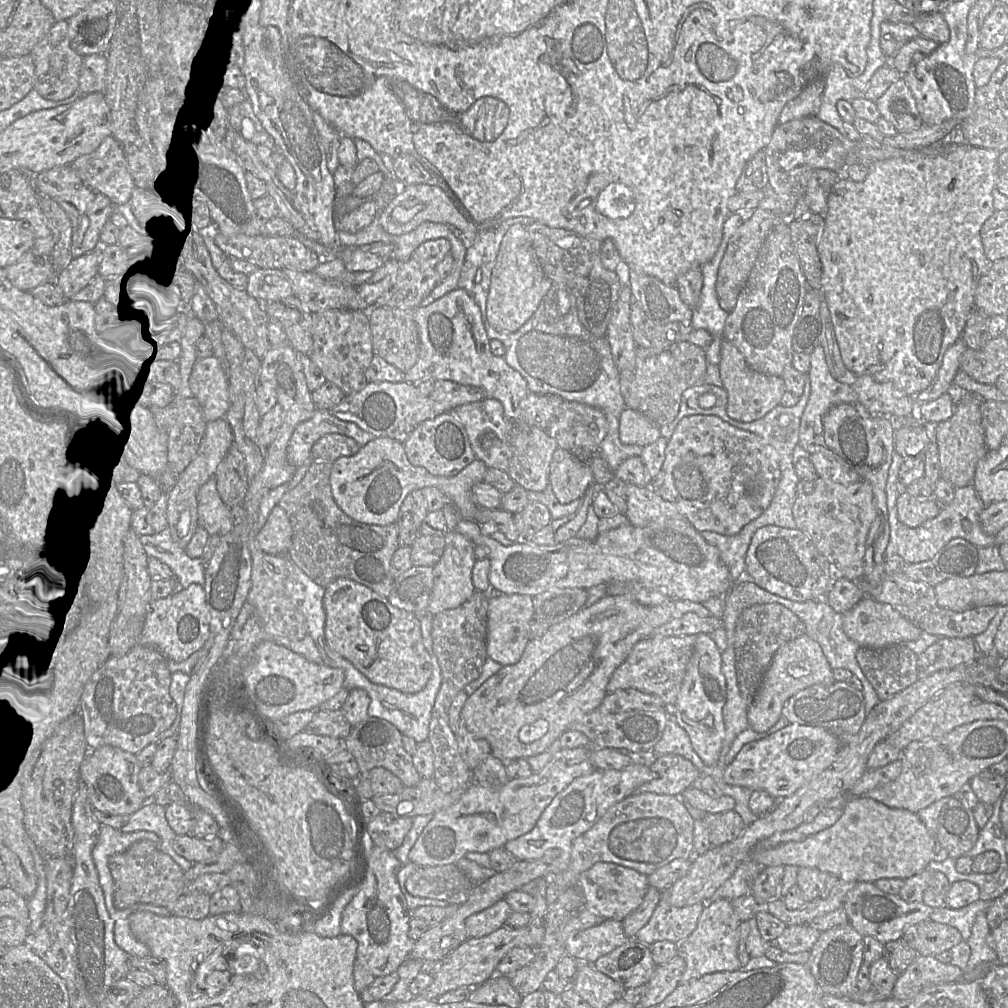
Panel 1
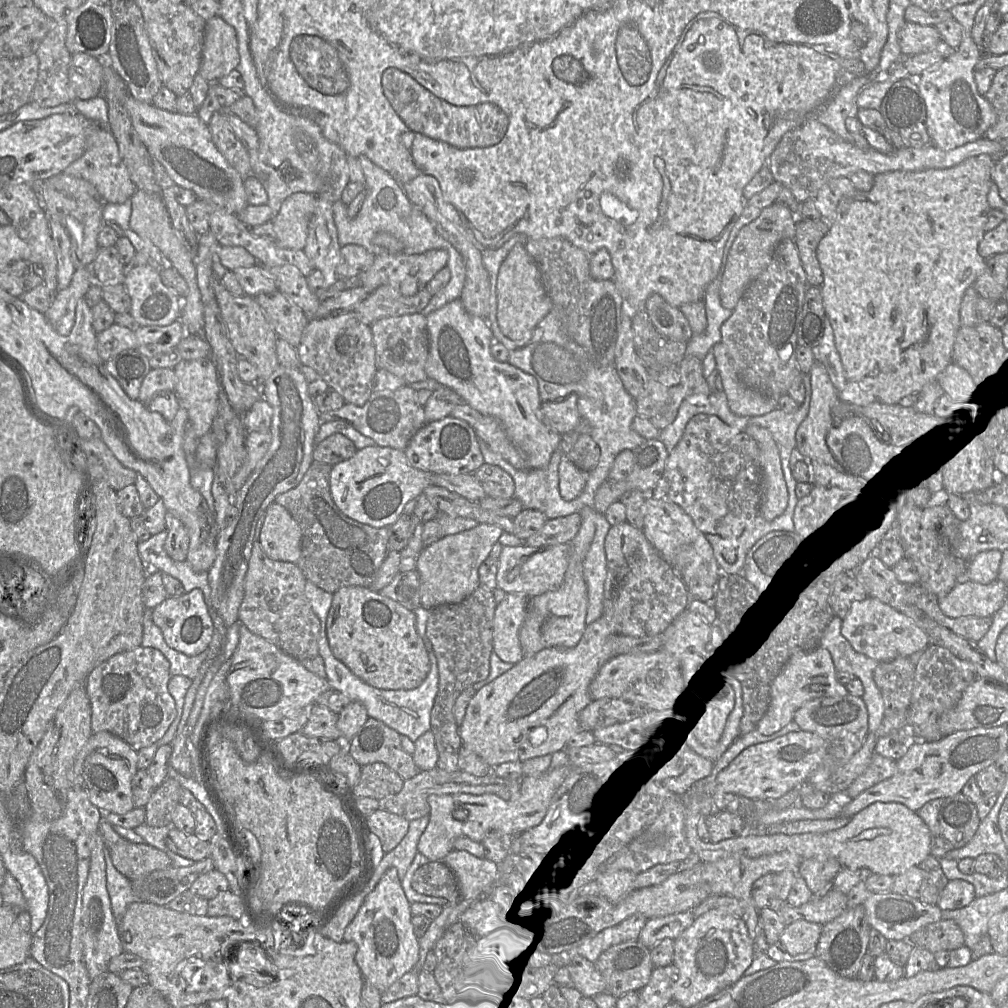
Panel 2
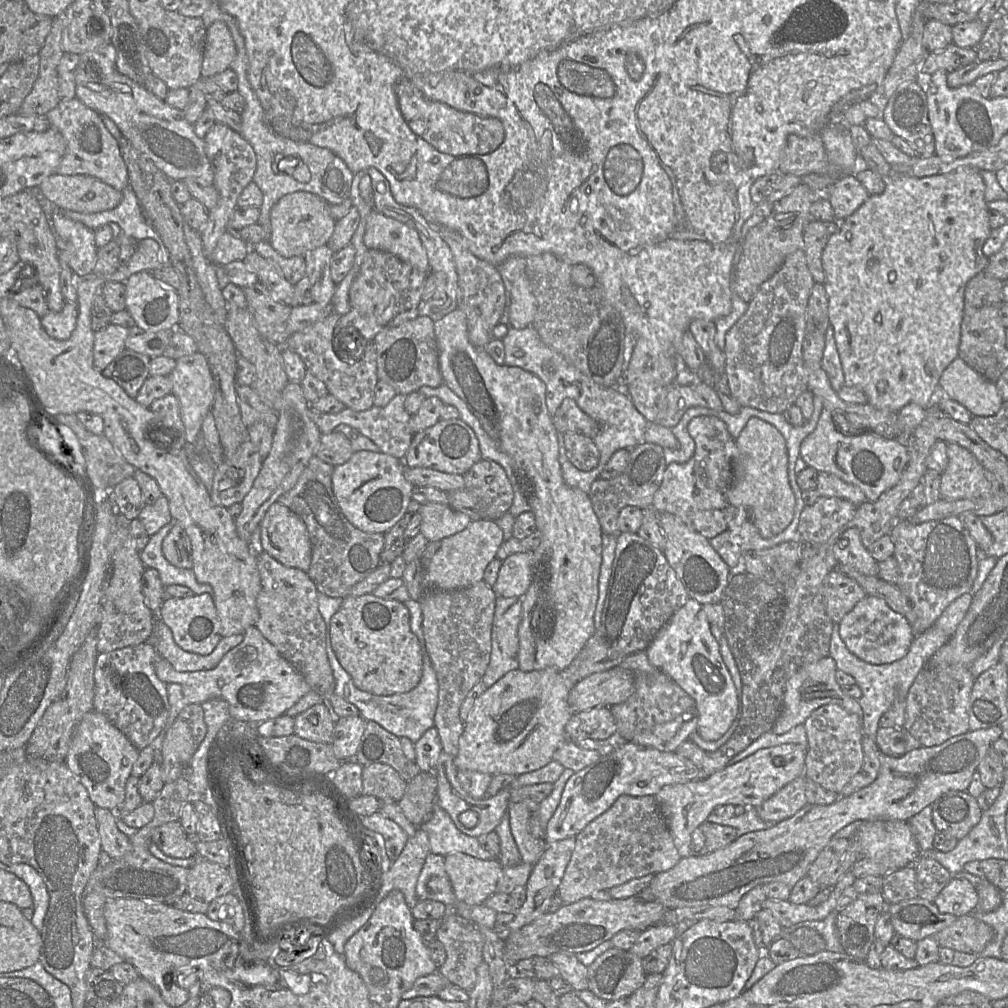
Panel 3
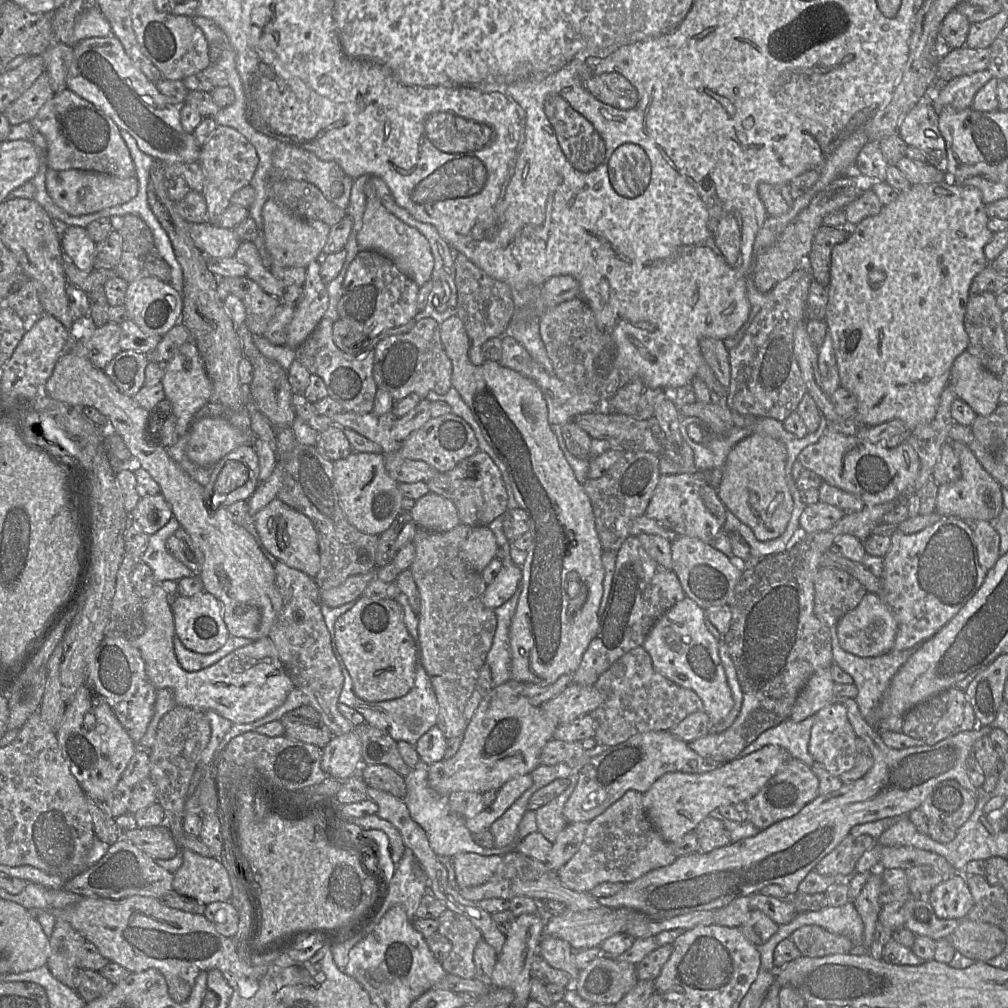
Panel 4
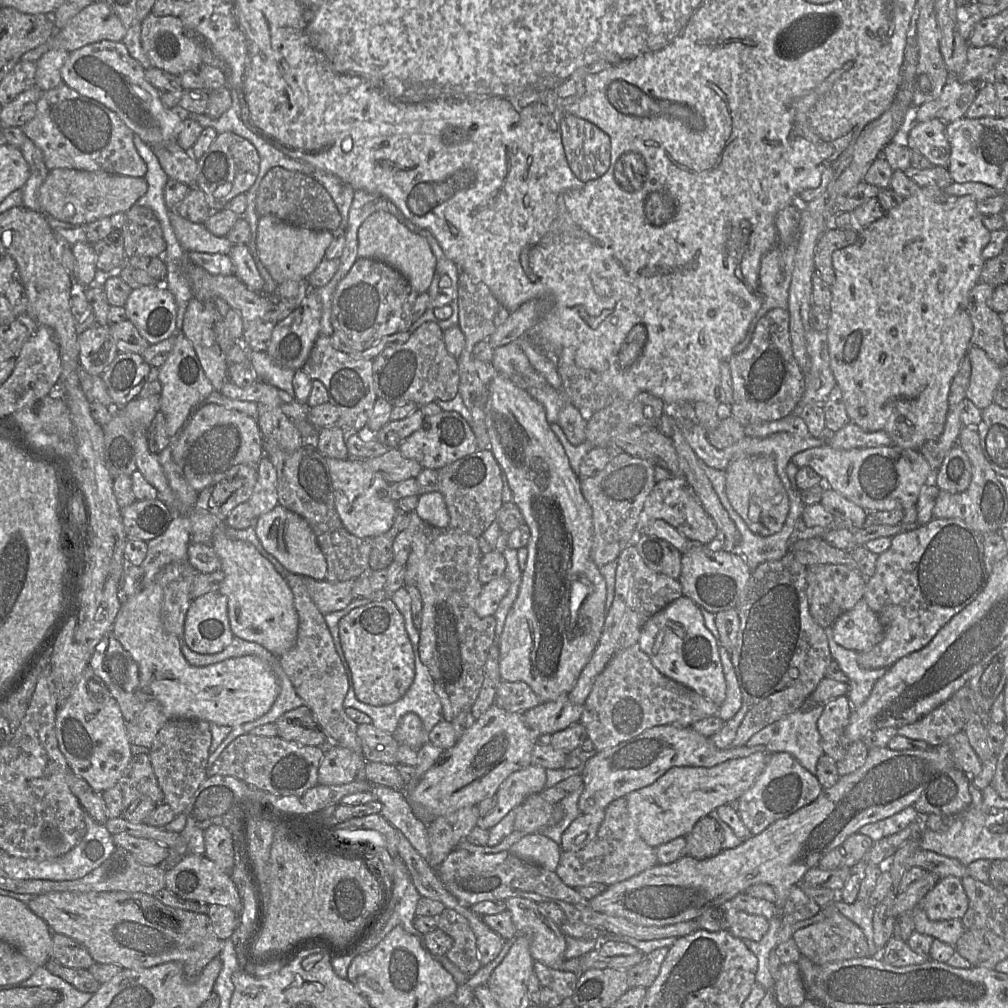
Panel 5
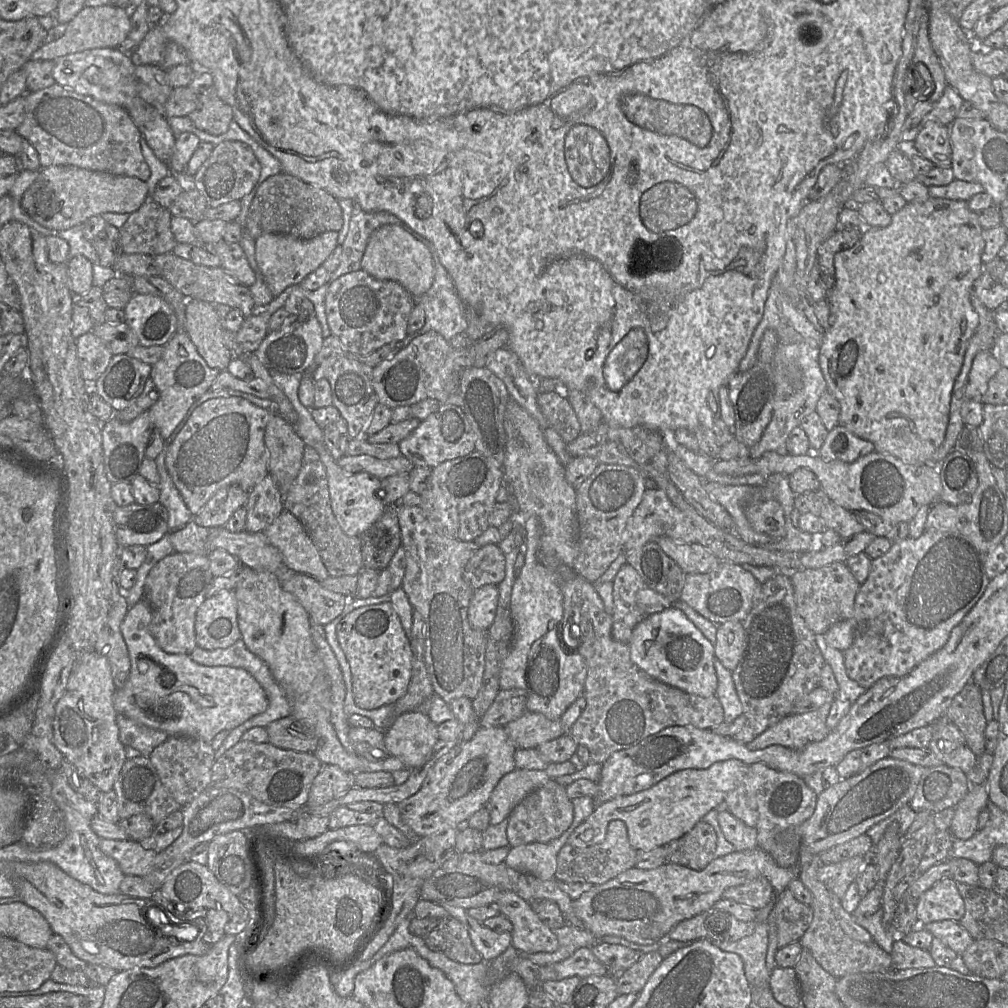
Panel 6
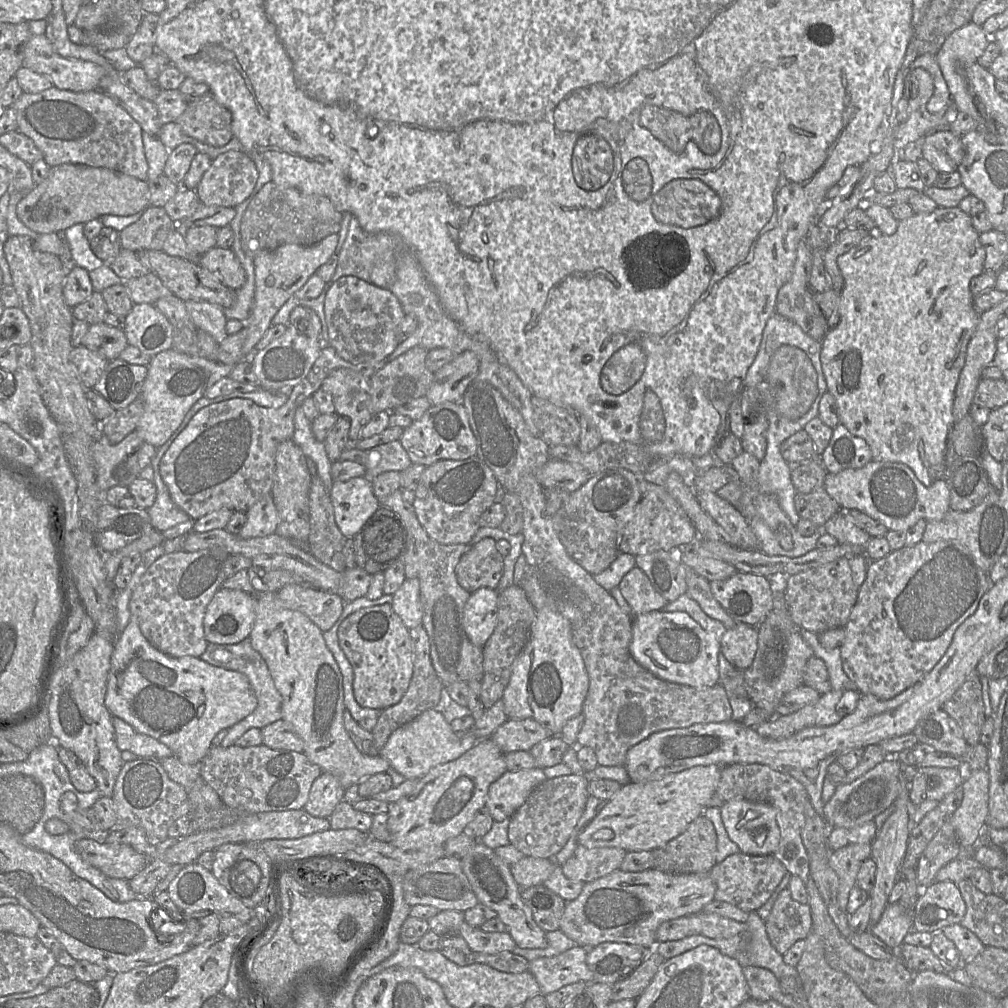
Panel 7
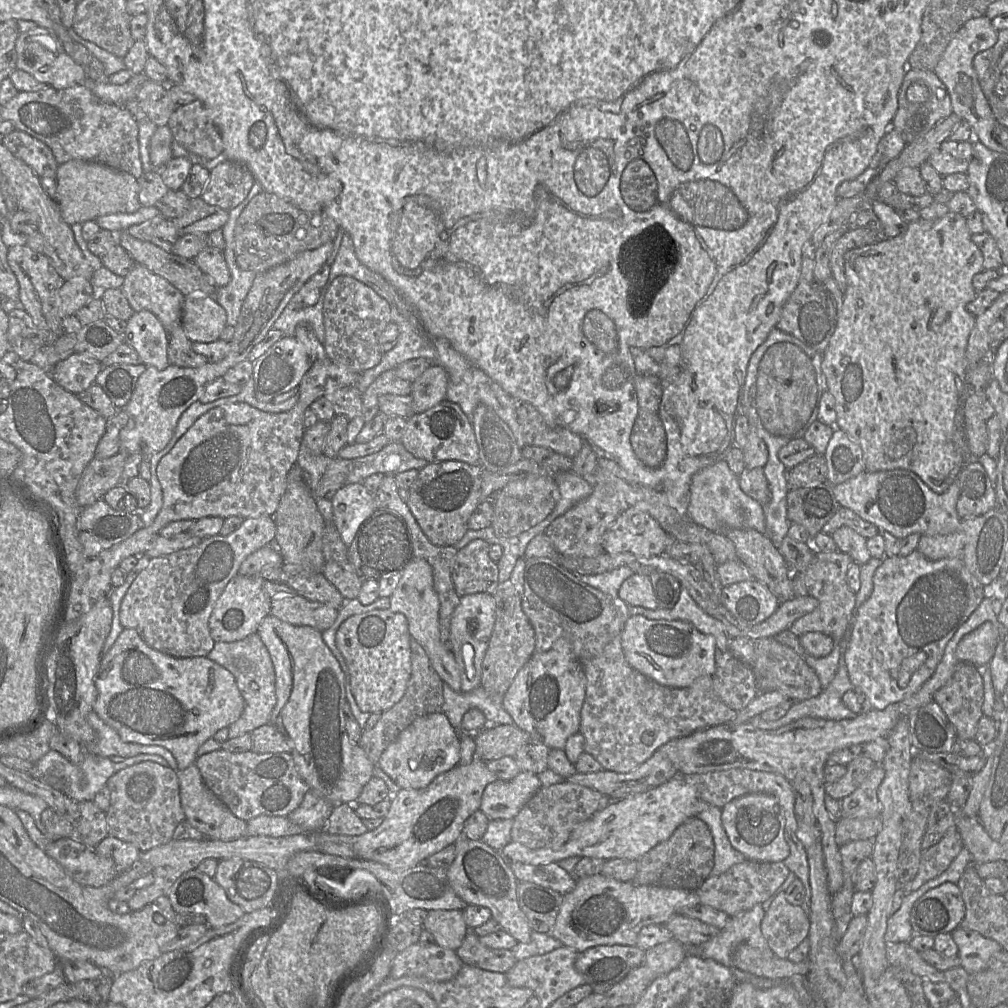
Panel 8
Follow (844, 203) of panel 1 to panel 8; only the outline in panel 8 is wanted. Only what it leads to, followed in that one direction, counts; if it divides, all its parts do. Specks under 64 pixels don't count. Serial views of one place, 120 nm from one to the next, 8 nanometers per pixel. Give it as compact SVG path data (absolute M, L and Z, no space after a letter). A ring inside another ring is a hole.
M949 211L937 220L919 219L908 223L905 231L894 238L881 238L874 244L846 252L844 255L846 290L843 293L843 304L838 310L836 329L823 353L822 371L826 378L827 390L835 398L837 428L845 431L852 440L861 446L865 471L910 470L937 494L946 492L949 486L956 482L958 475L966 466L979 460L969 448L964 423L966 401L975 392L969 382L966 350L977 317L971 314L966 306L976 298L978 293L972 284L973 276L984 270L982 252L972 241L971 235L966 217Z

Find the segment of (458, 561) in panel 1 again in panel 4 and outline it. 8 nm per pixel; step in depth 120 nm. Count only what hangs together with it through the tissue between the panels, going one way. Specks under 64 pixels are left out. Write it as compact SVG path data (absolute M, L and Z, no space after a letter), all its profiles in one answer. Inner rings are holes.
M488 526L473 527L462 545L462 559L470 569L480 573L495 557L498 548L497 539Z

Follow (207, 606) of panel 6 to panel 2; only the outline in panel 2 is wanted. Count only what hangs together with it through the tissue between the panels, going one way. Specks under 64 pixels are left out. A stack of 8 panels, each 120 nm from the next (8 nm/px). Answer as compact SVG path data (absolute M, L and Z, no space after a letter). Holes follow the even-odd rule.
M200 589L166 598L152 610L152 619L161 629L167 645L187 656L197 656L206 651L212 640L214 625Z

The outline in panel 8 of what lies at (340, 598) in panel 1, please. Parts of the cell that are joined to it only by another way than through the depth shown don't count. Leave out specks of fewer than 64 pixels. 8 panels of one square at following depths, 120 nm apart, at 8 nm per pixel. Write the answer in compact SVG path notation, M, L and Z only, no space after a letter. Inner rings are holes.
M385 609L354 615L339 627L336 645L349 670L351 693L362 712L381 714L399 702L411 675L411 636L403 614Z

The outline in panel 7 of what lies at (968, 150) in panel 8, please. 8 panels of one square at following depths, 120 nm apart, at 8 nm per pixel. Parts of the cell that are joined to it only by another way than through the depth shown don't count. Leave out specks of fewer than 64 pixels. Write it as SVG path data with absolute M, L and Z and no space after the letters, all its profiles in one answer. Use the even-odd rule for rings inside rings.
M948 127L926 134L919 143L919 155L939 173L957 171L964 157L964 148L959 136Z

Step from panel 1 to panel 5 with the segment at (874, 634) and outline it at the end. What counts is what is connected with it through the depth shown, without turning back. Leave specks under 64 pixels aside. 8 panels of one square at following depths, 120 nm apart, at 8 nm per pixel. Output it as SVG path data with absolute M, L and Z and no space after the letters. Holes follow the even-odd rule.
M863 599L833 623L832 632L837 644L858 653L871 650L884 637L877 615Z

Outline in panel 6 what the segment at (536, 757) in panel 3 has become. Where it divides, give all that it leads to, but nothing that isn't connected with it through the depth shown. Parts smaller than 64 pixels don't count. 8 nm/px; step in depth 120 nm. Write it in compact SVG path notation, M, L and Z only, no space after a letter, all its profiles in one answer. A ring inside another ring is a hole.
M480 726L468 741L460 741L428 771L420 789L399 802L402 819L416 838L461 828L469 817L489 801L492 790L507 773L516 769L515 745L504 727Z

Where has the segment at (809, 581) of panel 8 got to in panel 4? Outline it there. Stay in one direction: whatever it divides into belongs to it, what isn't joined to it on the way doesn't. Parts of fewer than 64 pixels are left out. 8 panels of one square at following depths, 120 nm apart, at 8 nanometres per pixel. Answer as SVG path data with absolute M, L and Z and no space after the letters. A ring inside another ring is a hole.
M821 567L815 577L815 614L828 626L837 626L840 619L855 609L867 593L865 587L848 572L837 567Z

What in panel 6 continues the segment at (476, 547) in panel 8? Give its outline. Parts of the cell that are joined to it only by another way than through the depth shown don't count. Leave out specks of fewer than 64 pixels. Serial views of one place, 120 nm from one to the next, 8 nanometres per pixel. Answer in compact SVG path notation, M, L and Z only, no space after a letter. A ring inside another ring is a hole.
M498 544L481 546L465 565L465 580L474 590L487 584L498 585L506 576L505 556Z

